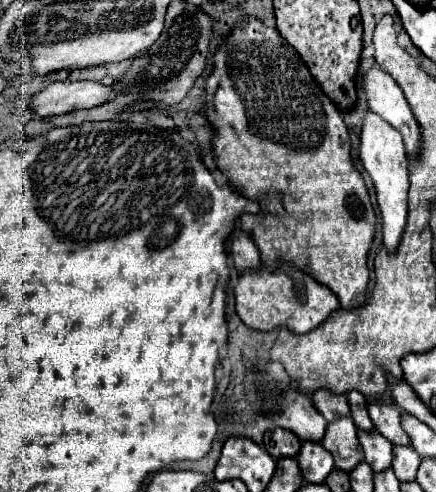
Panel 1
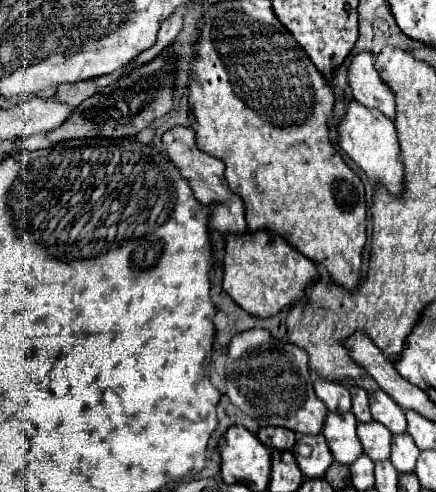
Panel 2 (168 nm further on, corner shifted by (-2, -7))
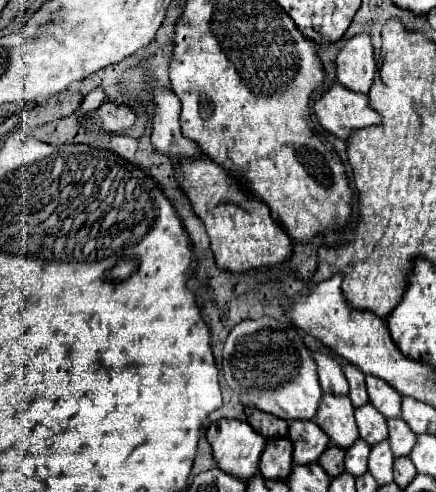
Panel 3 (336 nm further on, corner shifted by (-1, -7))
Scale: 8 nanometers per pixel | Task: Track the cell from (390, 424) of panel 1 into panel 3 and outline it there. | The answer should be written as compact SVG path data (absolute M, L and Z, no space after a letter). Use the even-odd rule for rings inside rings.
M368 375L366 377L366 389L370 403L386 417L386 419L398 419L400 417L400 395L390 387L386 381Z

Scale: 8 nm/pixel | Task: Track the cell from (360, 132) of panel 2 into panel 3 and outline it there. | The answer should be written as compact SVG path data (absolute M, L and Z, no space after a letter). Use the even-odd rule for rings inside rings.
M334 83L314 103L314 113L320 125L344 143L348 143L354 131L382 123L382 115L370 107L366 95L358 95L340 83Z

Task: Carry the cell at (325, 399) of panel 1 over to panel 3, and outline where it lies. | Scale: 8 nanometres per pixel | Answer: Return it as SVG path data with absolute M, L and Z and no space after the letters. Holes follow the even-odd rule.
M314 355L316 365L318 365L318 377L320 377L320 387L324 393L336 393L336 395L348 395L348 383L342 373L342 367L338 361L326 355Z

